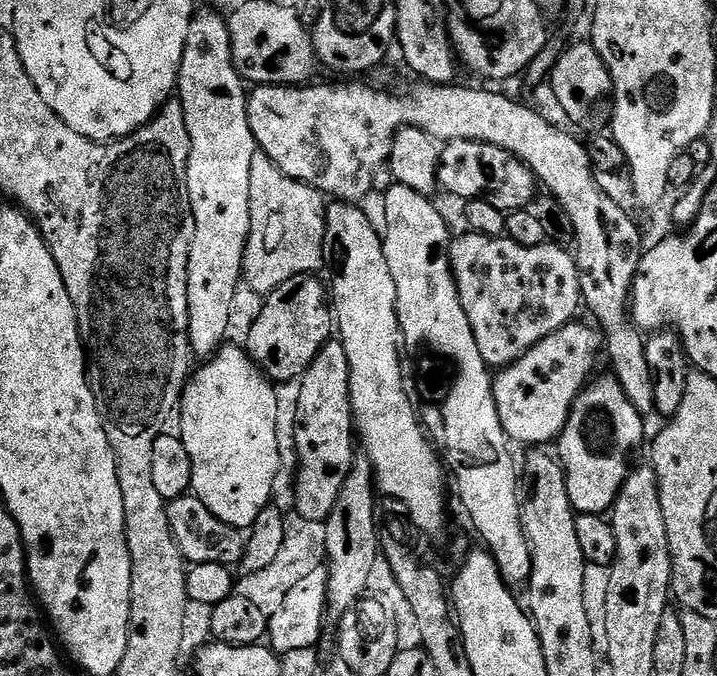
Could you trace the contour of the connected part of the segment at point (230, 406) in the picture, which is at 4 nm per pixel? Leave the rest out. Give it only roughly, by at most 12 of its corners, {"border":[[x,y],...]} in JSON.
{"border":[[233,342],[178,405],[191,491],[251,529],[280,472],[280,400]]}

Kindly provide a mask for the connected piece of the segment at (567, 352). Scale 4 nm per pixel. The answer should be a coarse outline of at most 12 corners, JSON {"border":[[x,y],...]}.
{"border":[[571,322],[495,373],[509,441],[559,441],[606,340]]}

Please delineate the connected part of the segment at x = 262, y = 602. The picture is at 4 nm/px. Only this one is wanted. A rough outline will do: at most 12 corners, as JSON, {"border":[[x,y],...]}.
{"border":[[293,515],[282,550],[239,595],[265,618],[328,554],[325,521]]}

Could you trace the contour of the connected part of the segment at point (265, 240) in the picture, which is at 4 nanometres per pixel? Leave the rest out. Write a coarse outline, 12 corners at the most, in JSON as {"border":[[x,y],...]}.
{"border":[[250,162],[243,279],[267,294],[326,264],[326,200]]}

